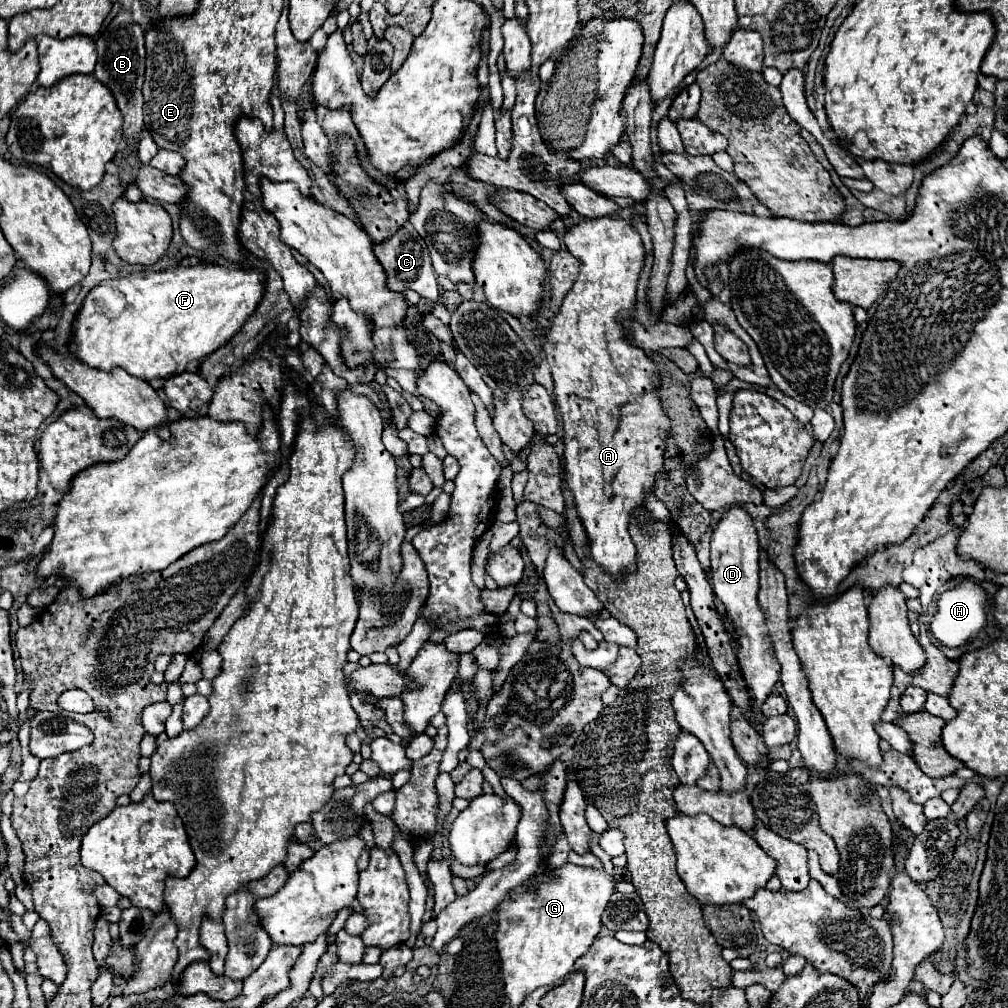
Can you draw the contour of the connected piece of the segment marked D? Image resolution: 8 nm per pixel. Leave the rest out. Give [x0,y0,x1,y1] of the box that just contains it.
[711,507,781,721]

